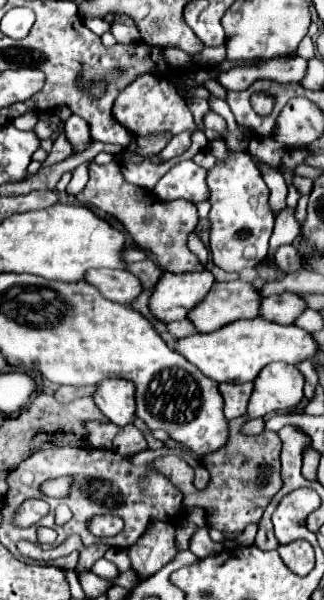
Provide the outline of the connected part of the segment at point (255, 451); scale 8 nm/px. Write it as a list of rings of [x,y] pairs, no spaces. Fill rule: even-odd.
[[[247,415],[229,421],[229,443],[213,455],[203,459],[203,465],[211,473],[211,481],[203,491],[193,491],[185,495],[183,505],[203,507],[207,513],[207,525],[229,535],[229,533],[243,533],[243,529],[251,523],[259,523],[265,507],[273,499],[273,495],[281,489],[281,439],[273,431],[263,431],[261,435],[243,435],[241,429],[249,421]]]

